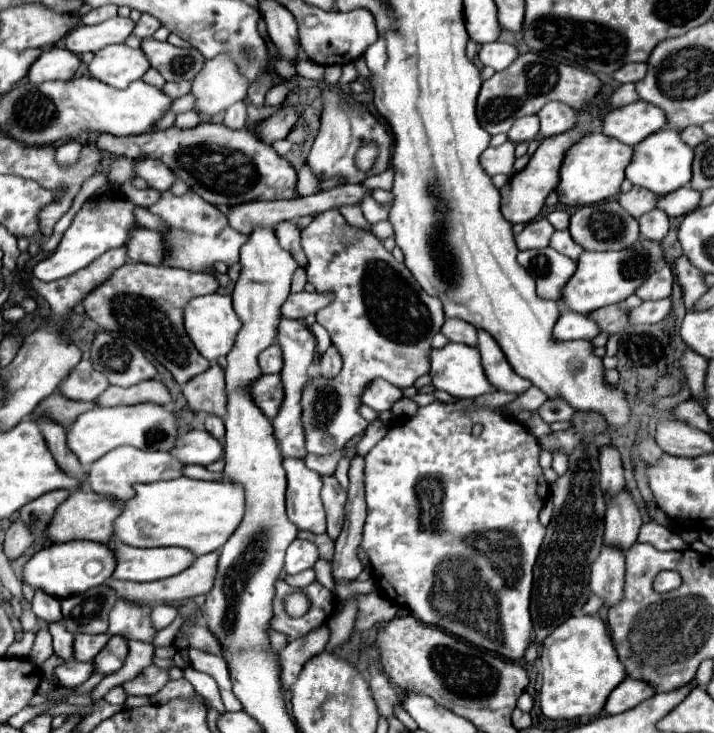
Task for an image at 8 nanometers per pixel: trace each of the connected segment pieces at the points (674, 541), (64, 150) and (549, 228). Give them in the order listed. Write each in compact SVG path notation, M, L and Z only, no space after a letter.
M646 522L640 528L638 542L648 542L656 550L684 550L684 548L688 548L676 532L664 528L664 526L656 524L656 522Z
M66 142L66 144L58 146L56 148L58 166L62 166L62 168L74 166L74 162L78 162L78 158L80 158L80 150L82 150L80 142Z
M534 220L524 226L524 230L516 236L518 250L532 250L532 248L546 248L550 242L550 236L554 232L554 226L546 220Z

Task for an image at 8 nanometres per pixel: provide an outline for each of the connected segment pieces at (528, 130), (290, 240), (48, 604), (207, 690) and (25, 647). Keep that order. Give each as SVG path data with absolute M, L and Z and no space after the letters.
M524 116L516 120L508 132L508 138L512 142L530 142L536 136L538 136L538 116Z
M280 222L276 226L276 236L280 240L280 246L292 254L292 258L298 262L298 266L306 268L306 256L304 256L302 246L300 246L300 230L298 230L298 226L292 224L292 222Z
M40 590L36 592L36 596L34 596L34 600L32 600L32 608L34 608L34 614L36 614L40 620L48 622L48 624L60 622L60 618L62 618L60 600L58 600L58 598L52 598L52 596L48 596L48 594L40 592Z
M190 666L184 668L184 678L194 686L194 690L196 690L204 700L210 702L210 706L212 706L214 710L218 710L220 714L226 712L226 708L222 706L220 692L218 692L218 686L216 686L214 678L210 678L208 674L200 674L200 672L196 672L196 670L190 668Z
M26 632L26 634L24 634L24 640L20 643L14 642L10 646L5 657L26 658L26 656L28 656L28 652L30 652L32 648L32 642L34 642L34 634L32 634L32 632Z

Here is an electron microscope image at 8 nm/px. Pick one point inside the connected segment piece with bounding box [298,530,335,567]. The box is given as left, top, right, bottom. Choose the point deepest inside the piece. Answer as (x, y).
(325, 545)

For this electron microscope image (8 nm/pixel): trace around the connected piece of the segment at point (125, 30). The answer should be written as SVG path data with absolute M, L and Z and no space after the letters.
M120 16L110 18L110 20L106 20L102 24L96 24L96 26L84 26L84 24L80 24L78 28L74 28L66 36L66 46L74 54L98 52L104 46L124 42L132 34L134 26L136 24L130 18L120 18Z

